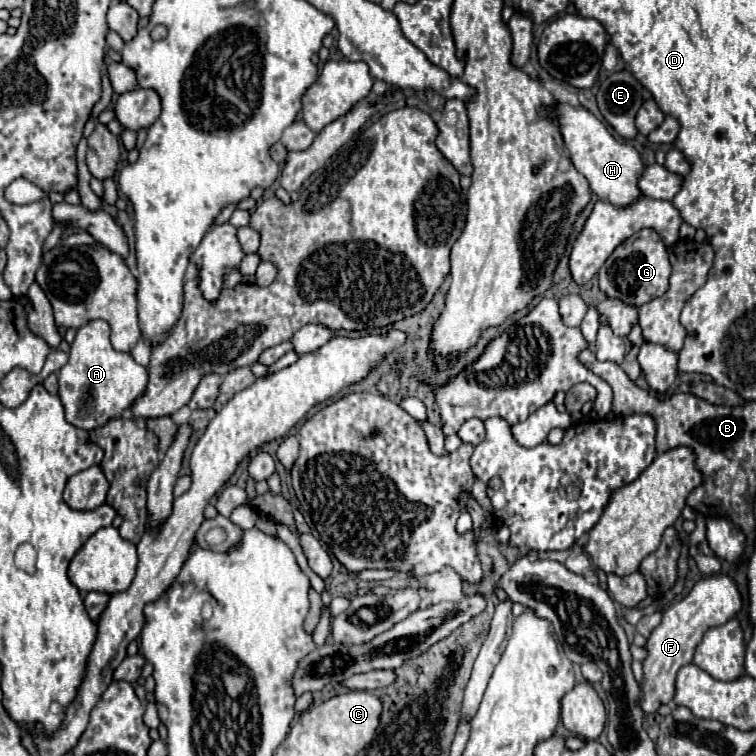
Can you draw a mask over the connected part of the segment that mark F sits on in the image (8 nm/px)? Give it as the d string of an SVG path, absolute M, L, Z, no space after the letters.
M712 576L706 580L700 580L694 584L694 588L680 600L672 602L662 612L662 622L654 628L650 638L646 640L646 658L642 662L644 666L644 678L640 682L640 698L638 706L642 712L654 714L662 704L668 704L674 698L674 682L676 672L692 662L692 654L696 644L702 640L702 634L710 628L722 626L728 622L738 610L740 610L740 594L736 590L736 584L728 576Z

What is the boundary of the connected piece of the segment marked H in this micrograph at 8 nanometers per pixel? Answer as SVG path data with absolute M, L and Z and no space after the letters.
M558 104L556 108L552 108L552 112L556 114L556 122L560 124L560 132L570 152L572 164L580 174L586 176L594 194L598 194L602 200L618 208L626 208L644 196L642 190L638 188L638 180L644 172L644 164L634 146L618 142L606 130L606 126L584 108L576 110L568 104Z

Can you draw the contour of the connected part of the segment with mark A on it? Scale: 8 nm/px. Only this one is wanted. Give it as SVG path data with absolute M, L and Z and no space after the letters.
M92 320L82 326L70 346L70 358L58 376L58 396L66 408L66 420L82 430L104 426L112 418L120 418L148 386L148 370L130 354L116 352L110 344L110 326L104 320Z

